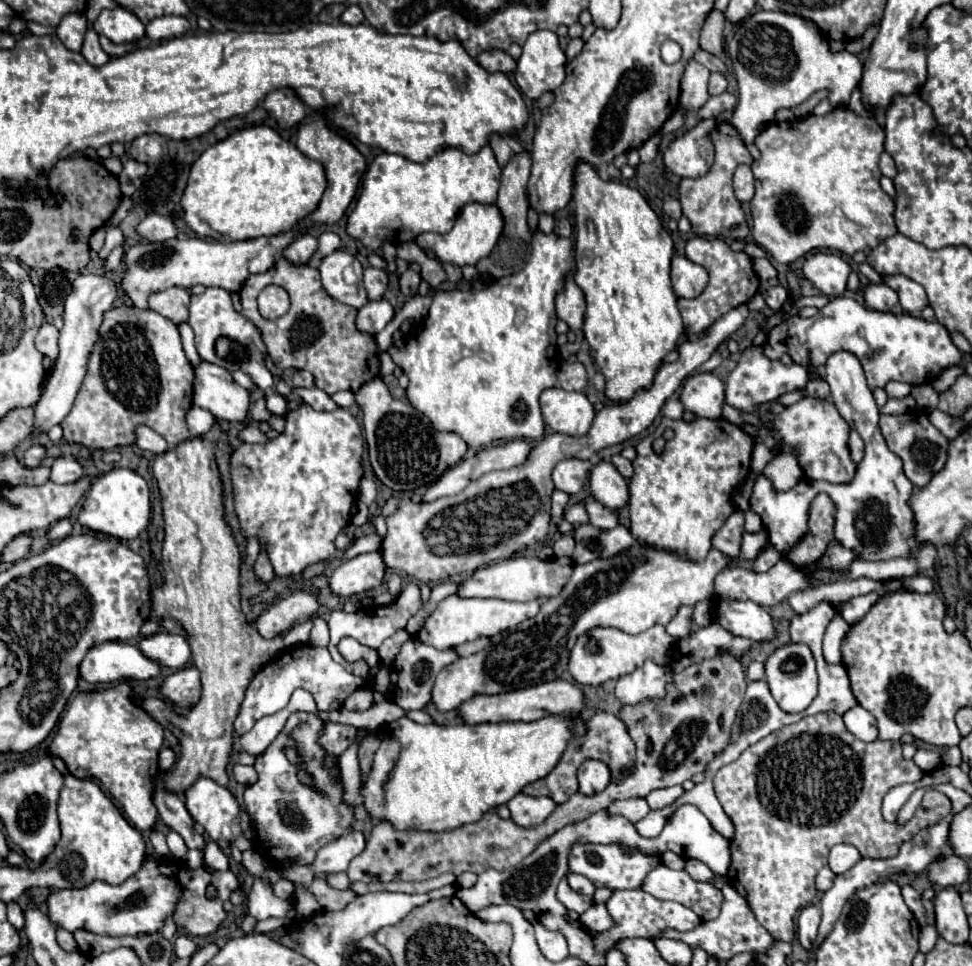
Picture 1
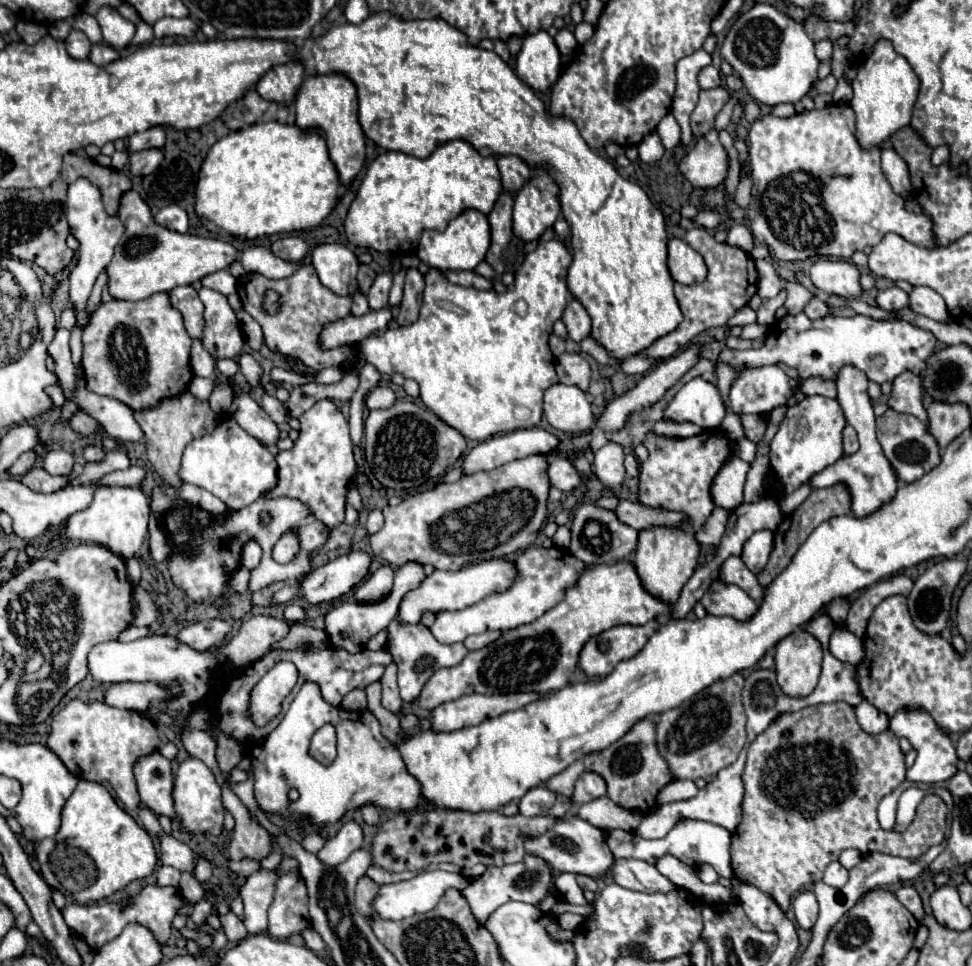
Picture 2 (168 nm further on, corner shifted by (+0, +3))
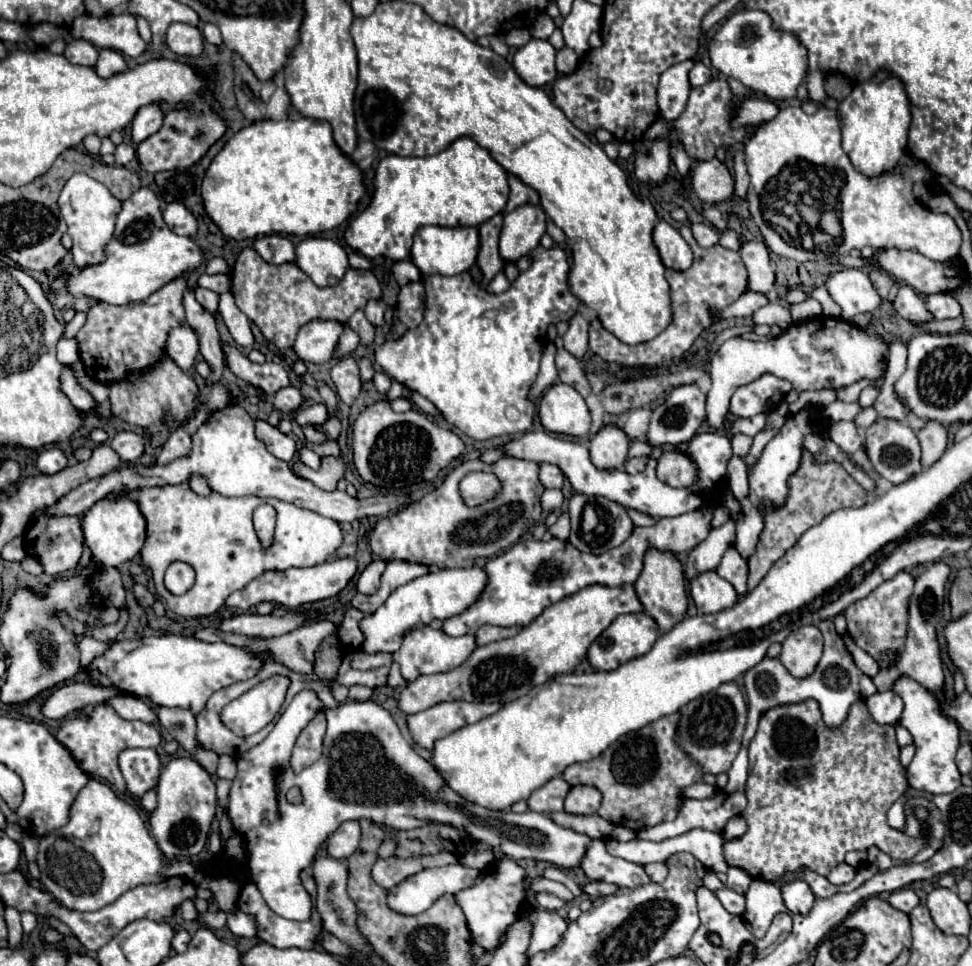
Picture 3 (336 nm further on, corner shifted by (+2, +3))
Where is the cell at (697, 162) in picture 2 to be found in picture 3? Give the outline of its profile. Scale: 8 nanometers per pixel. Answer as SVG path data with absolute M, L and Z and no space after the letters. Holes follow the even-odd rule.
M713 158L713 160L701 160L695 162L691 168L691 184L693 192L709 204L723 202L733 196L733 176L727 170L727 166Z

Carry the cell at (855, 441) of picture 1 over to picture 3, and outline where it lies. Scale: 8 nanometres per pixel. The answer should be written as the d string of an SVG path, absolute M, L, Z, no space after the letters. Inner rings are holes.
M835 422L829 430L829 438L847 454L855 454L863 446L863 440L853 422Z

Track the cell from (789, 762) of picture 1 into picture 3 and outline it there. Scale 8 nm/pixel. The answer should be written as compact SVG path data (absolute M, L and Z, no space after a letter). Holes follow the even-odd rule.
M815 700L785 704L765 712L759 720L757 734L749 744L749 766L749 804L743 812L747 832L737 840L725 842L723 854L729 866L749 872L751 878L779 882L785 874L801 874L803 870L827 876L831 868L843 862L847 852L867 850L871 846L877 846L893 860L911 860L925 848L925 840L929 840L929 812L925 808L921 808L923 832L915 838L889 828L885 822L885 812L905 792L907 778L905 768L899 762L895 726L877 726L869 716L865 702L853 704L845 724L837 728L825 726Z

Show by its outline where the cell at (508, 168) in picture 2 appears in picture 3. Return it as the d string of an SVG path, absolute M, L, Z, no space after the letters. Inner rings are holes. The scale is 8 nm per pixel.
M509 174L509 200L505 212L511 212L521 204L539 204L539 194L527 184L523 184L517 176Z

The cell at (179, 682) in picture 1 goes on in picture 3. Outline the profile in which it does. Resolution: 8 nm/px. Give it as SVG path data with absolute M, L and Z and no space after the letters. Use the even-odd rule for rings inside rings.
M73 682L73 684L67 684L59 690L55 690L45 706L43 706L43 714L47 718L65 718L67 714L75 712L75 710L81 710L83 706L87 704L105 704L109 702L111 698L119 696L121 692L117 692L117 688L105 688L101 684L83 684L83 682Z

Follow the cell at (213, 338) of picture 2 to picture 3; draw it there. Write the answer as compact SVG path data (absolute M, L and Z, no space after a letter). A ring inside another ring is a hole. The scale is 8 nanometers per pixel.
M195 288L195 296L197 296L197 302L207 312L213 312L213 316L219 314L219 294L217 292L207 290L207 288Z

